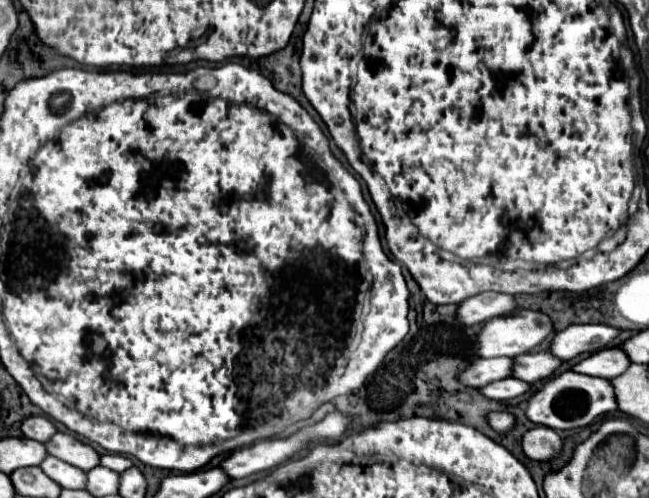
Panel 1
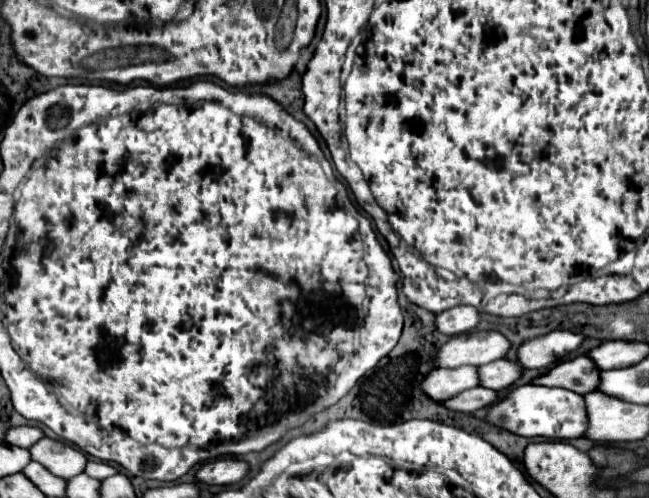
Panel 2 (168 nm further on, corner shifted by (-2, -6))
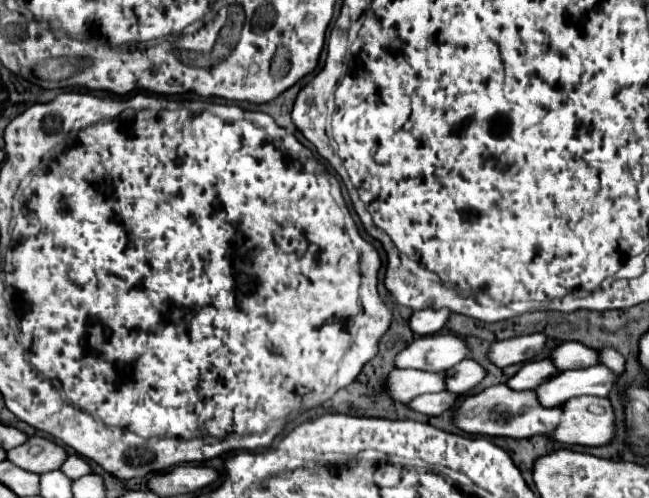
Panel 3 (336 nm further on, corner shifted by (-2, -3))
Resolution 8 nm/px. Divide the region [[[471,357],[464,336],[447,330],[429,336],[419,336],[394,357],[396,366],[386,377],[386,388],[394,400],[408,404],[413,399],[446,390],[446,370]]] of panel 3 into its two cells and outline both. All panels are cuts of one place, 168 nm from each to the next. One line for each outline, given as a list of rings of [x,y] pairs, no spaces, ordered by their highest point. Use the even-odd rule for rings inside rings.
[[[447,330],[429,336],[419,336],[394,357],[398,369],[418,369],[440,372],[471,357],[471,349],[464,336]]]
[[[395,368],[386,377],[386,388],[394,400],[408,404],[420,395],[446,390],[446,370],[423,372]]]

